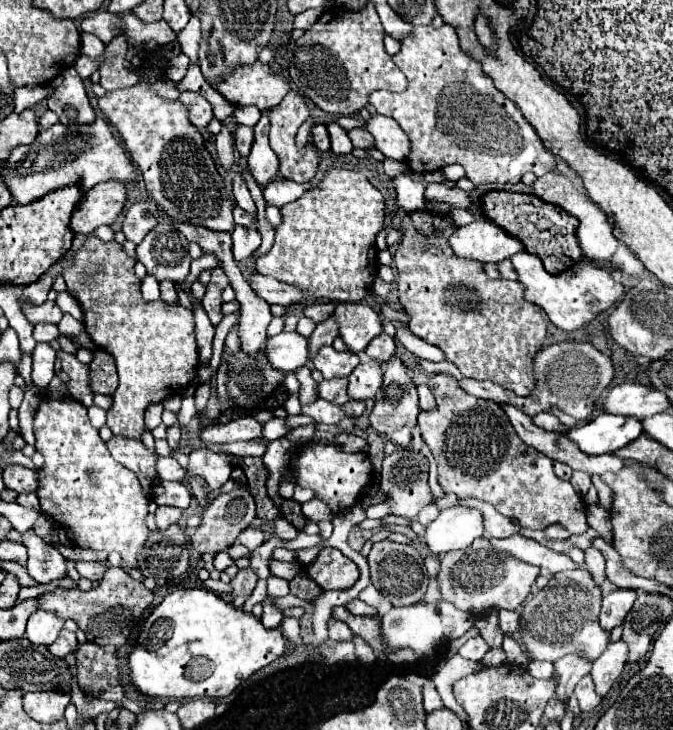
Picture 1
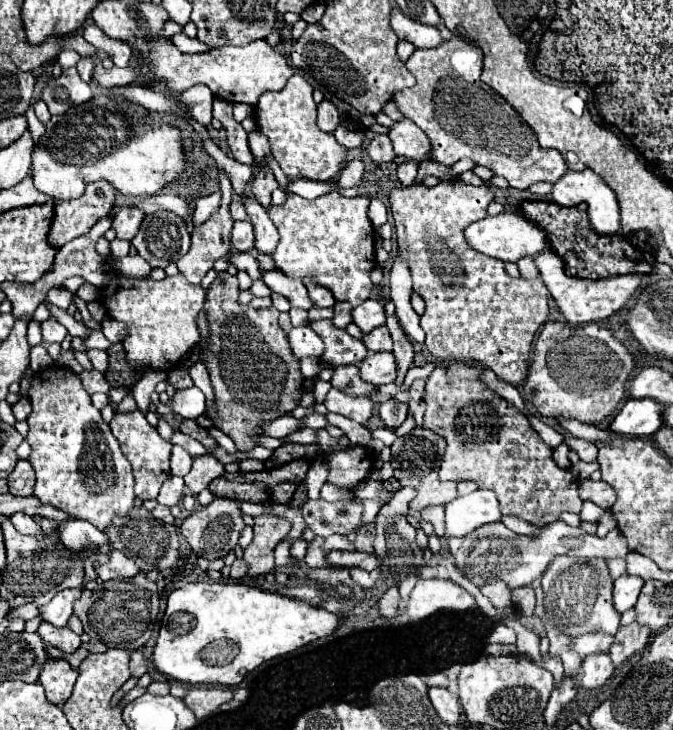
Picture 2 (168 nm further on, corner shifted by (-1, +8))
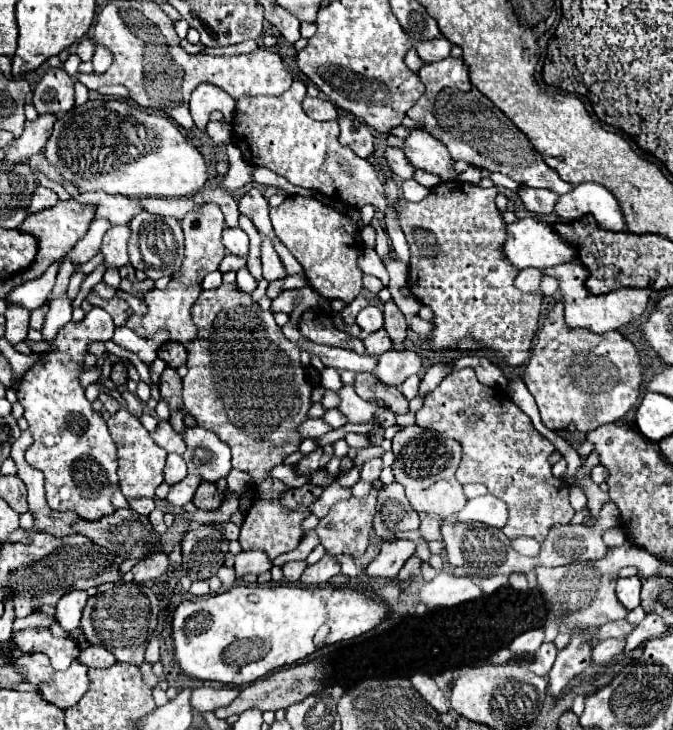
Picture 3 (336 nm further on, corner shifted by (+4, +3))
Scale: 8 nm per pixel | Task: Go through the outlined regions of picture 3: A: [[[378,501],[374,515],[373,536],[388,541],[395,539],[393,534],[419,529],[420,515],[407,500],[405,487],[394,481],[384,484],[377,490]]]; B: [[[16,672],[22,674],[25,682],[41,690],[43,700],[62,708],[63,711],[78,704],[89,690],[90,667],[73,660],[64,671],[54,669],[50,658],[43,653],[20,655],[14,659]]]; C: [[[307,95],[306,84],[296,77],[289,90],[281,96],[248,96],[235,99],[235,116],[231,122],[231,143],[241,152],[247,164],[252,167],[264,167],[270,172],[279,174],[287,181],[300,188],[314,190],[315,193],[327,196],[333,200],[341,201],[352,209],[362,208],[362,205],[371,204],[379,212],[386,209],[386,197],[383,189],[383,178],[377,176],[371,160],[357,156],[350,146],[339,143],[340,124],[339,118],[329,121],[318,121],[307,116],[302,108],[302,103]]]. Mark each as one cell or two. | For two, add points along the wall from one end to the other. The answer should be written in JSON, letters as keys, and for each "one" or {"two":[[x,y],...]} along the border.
{"A":"one","B":"one","C":"one"}

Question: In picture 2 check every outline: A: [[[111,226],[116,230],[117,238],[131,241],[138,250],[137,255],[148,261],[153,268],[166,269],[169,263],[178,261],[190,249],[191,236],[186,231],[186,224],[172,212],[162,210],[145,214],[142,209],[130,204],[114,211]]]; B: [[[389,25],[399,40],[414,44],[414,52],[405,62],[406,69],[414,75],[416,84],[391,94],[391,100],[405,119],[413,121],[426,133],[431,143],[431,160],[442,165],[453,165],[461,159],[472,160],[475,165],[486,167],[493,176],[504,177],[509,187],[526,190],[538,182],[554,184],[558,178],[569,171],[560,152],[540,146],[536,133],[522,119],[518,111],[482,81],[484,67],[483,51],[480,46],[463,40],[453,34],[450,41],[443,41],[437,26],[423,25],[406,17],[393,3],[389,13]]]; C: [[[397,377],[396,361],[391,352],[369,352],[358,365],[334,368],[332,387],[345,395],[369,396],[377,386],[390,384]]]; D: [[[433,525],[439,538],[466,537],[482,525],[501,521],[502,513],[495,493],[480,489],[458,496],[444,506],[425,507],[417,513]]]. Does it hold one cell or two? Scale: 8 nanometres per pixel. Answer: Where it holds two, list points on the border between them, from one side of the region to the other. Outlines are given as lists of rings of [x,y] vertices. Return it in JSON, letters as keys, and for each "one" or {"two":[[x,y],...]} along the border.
{"A":{"two":[[145,214],[139,224],[137,233],[131,240]]},"B":{"two":[[443,42],[430,47],[417,46],[415,48]]},"C":{"two":[[358,365],[359,377],[375,387]]},"D":{"two":[[443,506],[444,522],[443,538]]}}

